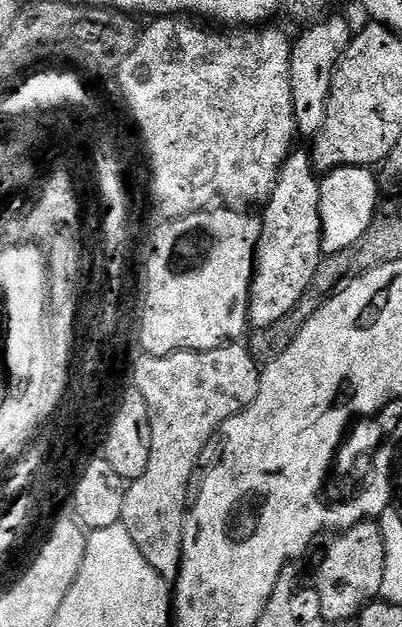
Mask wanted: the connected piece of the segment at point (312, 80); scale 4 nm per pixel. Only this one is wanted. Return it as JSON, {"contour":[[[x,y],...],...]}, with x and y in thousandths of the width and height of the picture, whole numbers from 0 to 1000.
{"contour":[[[853,27],[794,30],[781,35],[741,61],[731,61],[724,73],[724,145],[734,209],[746,220],[779,222],[799,209],[799,196],[808,196],[808,177],[818,164],[818,152],[833,124],[833,108],[843,94],[873,72],[878,45]]]}

